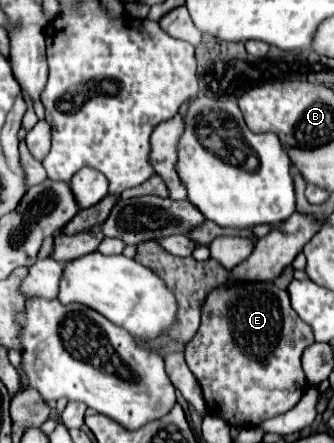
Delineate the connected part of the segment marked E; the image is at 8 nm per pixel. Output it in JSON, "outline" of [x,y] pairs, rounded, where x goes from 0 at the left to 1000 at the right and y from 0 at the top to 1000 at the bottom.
{"outline":[[[796,634],[796,639],[701,639],[689,648],[677,643],[653,643],[641,657],[623,661],[611,688],[605,688],[605,729],[599,729],[599,743],[593,752],[563,770],[557,779],[557,819],[569,828],[569,837],[587,847],[599,874],[605,874],[605,887],[611,887],[611,905],[617,905],[617,928],[629,937],[647,937],[647,941],[665,941],[683,950],[683,959],[701,959],[701,964],[766,964],[778,955],[790,955],[796,946],[814,946],[814,941],[832,941],[844,932],[856,932],[862,923],[874,923],[898,896],[916,887],[916,847],[904,837],[904,819],[898,819],[898,806],[904,806],[904,792],[940,770],[940,756],[934,756],[934,743],[886,711],[886,702],[868,693],[868,675],[862,675],[862,661],[832,652],[814,634]]]}

